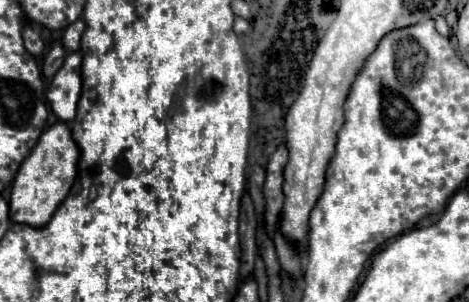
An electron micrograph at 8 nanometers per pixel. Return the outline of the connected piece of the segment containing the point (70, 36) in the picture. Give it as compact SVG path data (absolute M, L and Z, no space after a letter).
M79 18L77 22L73 22L65 32L63 32L63 44L69 52L73 50L79 50L79 44L81 44L81 36L83 36L83 30L85 30L85 20Z

